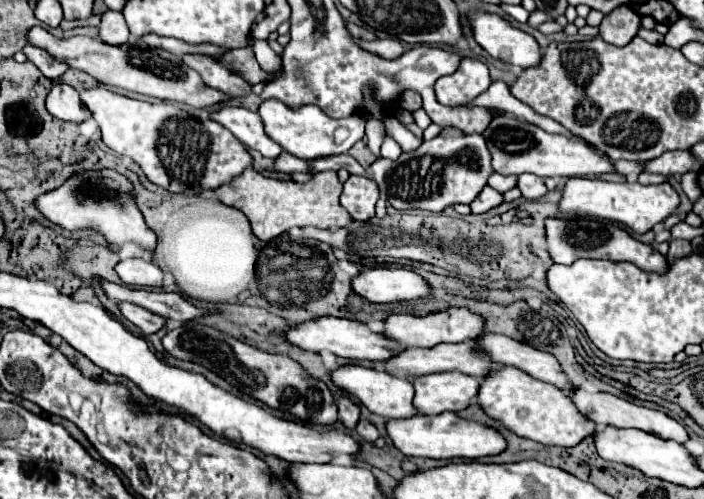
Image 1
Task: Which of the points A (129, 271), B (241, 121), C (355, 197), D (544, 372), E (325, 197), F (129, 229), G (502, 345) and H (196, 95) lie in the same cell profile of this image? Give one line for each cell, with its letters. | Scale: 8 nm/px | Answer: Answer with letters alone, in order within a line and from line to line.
A
B
C
D G
E
F
H

